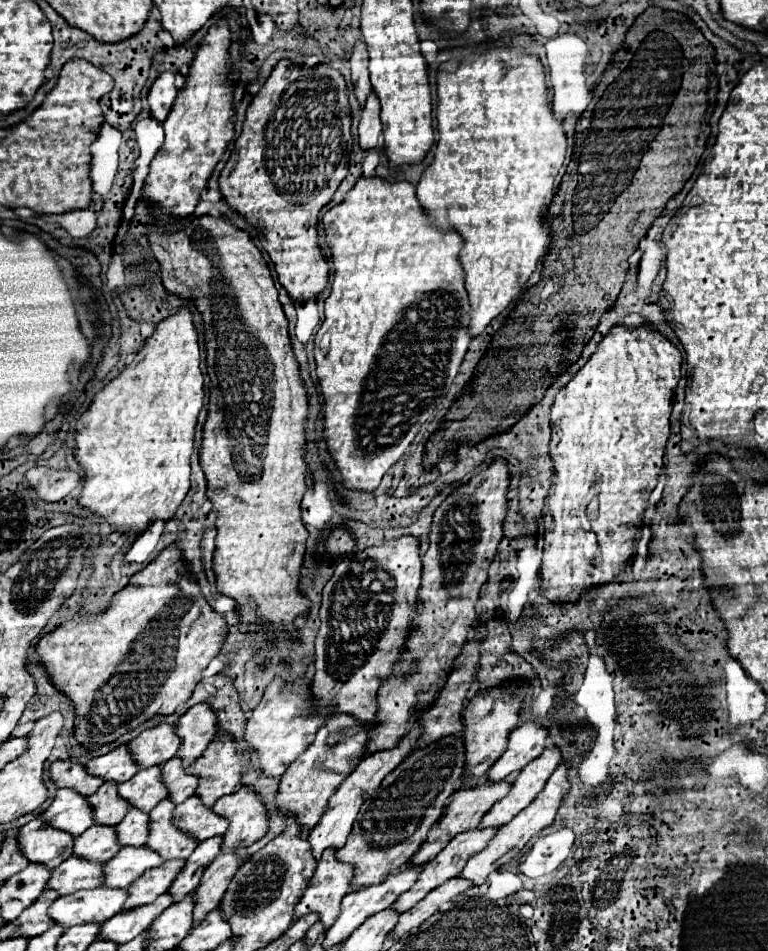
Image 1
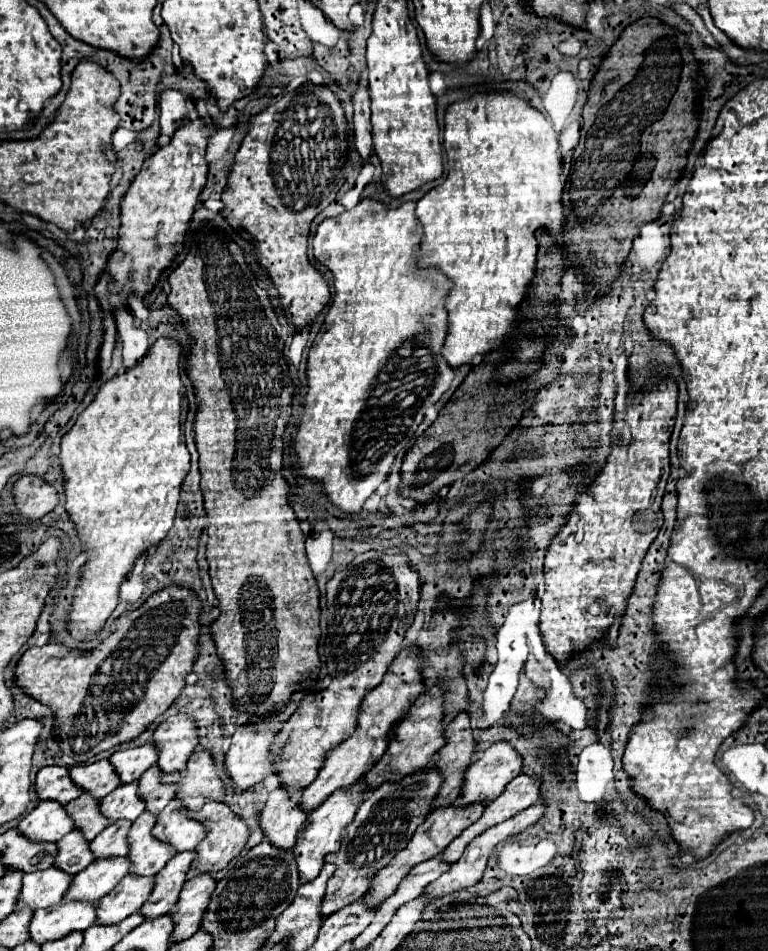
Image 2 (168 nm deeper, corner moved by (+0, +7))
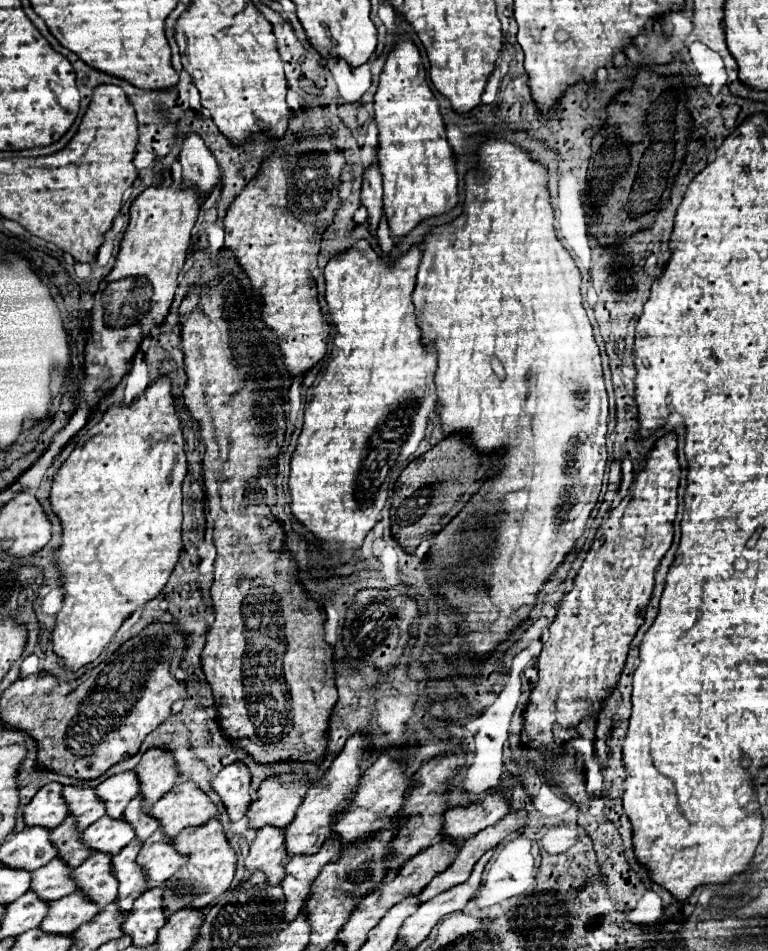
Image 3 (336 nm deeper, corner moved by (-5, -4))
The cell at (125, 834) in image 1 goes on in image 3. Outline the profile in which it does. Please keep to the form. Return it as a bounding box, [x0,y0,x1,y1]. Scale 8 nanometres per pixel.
[70,852,116,908]

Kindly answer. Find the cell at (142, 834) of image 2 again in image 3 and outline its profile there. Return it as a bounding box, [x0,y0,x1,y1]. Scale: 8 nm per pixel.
[112,840,146,912]

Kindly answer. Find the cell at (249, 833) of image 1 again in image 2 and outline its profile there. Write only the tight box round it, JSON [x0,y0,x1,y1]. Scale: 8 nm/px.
[189,801,251,873]

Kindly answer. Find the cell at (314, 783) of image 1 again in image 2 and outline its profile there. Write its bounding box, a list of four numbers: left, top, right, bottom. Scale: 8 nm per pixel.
[261,787,307,849]

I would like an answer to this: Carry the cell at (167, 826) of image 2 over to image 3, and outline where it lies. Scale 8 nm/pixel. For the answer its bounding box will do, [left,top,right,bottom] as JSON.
[136,830,188,890]

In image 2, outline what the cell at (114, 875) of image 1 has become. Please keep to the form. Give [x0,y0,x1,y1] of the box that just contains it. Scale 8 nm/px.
[65,857,131,901]

